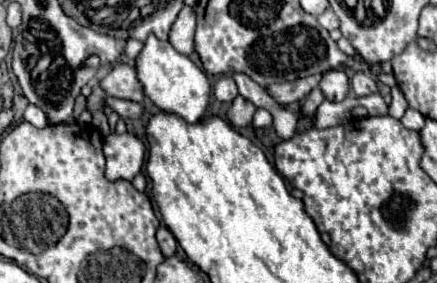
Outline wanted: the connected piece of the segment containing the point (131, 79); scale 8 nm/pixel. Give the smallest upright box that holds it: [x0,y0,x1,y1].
[99,65,143,101]

